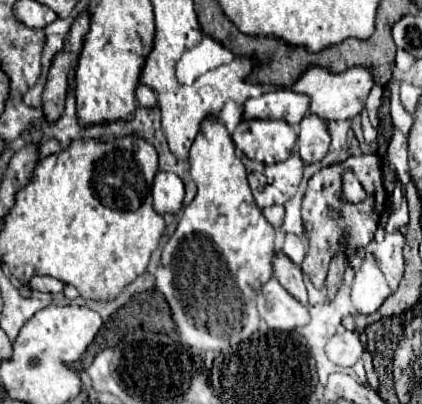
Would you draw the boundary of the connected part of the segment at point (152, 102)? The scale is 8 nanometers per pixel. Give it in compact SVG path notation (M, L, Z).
M138 85L136 97L138 97L138 103L140 103L142 107L158 107L158 101L156 101L154 91L148 89L146 85Z

